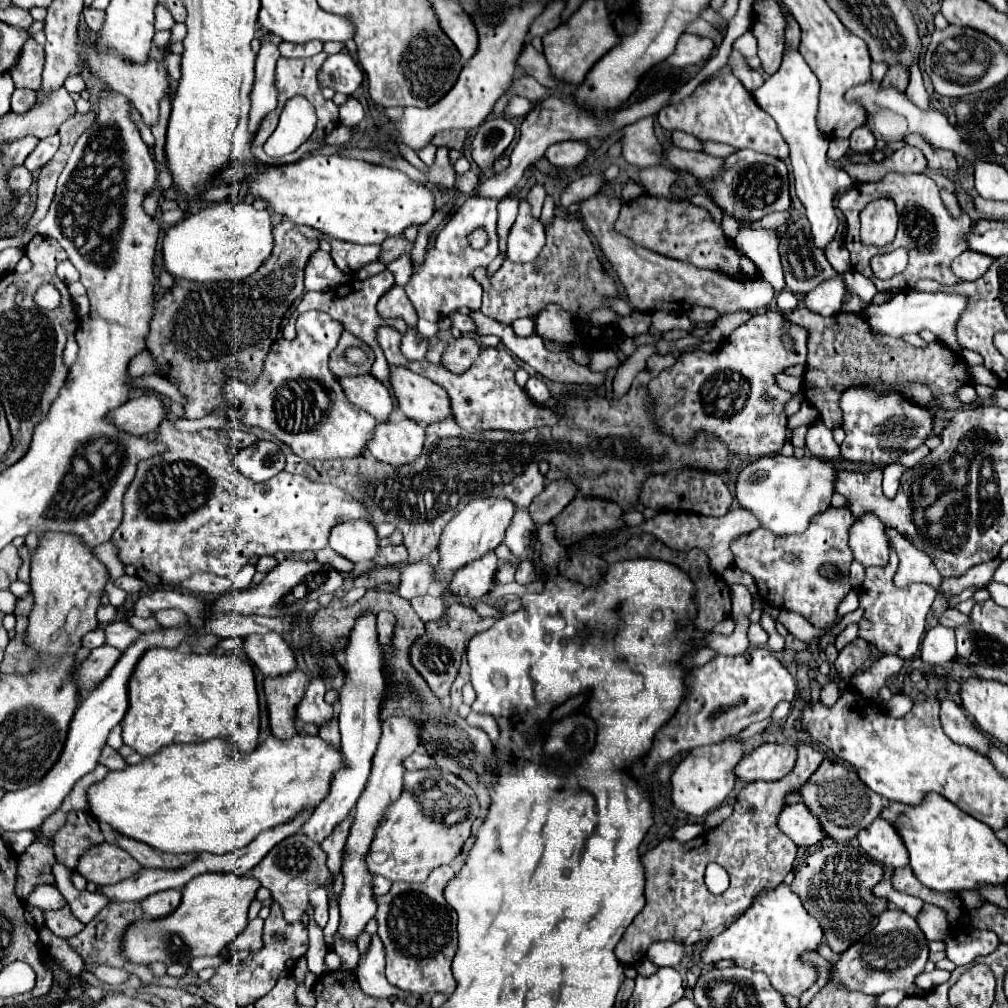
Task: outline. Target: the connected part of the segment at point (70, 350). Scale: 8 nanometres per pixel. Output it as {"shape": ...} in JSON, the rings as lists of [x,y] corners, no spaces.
{"shape":[[[71,333],[71,337],[67,337],[67,347],[65,347],[63,357],[65,357],[65,365],[67,365],[67,367],[71,367],[71,363],[73,363],[75,357],[77,357],[77,341],[75,341],[75,335],[73,335],[73,333]]]}

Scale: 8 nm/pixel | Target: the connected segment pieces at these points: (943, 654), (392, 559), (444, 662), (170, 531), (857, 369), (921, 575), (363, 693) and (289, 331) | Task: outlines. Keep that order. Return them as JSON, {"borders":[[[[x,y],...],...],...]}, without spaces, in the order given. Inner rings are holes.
{"borders":[[[[935,625],[925,633],[921,643],[921,661],[929,667],[937,667],[951,661],[951,657],[955,657],[955,631]]],[[[395,545],[395,547],[383,547],[381,549],[381,555],[387,559],[389,565],[397,565],[397,563],[403,563],[407,559],[407,549],[403,545]]],[[[451,605],[449,611],[447,611],[449,619],[443,617],[439,621],[433,621],[433,623],[427,623],[425,625],[425,635],[421,639],[415,641],[415,645],[411,647],[411,663],[415,665],[415,669],[425,677],[425,681],[429,683],[431,691],[437,695],[437,697],[447,697],[449,691],[451,691],[451,685],[457,677],[457,671],[459,671],[459,663],[461,663],[461,657],[465,653],[465,643],[491,627],[491,623],[495,619],[485,619],[485,617],[479,617],[473,609],[467,609],[463,605]]],[[[167,419],[161,423],[159,427],[159,435],[157,435],[159,441],[163,441],[169,449],[167,453],[159,455],[159,457],[151,457],[147,461],[141,461],[139,463],[139,469],[137,469],[137,475],[133,479],[133,483],[129,485],[129,489],[125,491],[125,499],[123,499],[123,511],[125,511],[125,517],[119,525],[119,529],[115,529],[113,533],[113,543],[119,547],[119,557],[121,561],[127,565],[135,565],[137,567],[137,575],[147,581],[147,583],[153,583],[157,587],[171,587],[173,583],[181,581],[181,579],[187,579],[191,577],[193,573],[215,573],[215,575],[233,575],[235,571],[239,571],[251,557],[263,557],[263,555],[275,555],[275,553],[303,553],[303,551],[319,551],[323,547],[327,546],[329,541],[329,533],[331,529],[337,525],[337,523],[343,523],[343,521],[349,521],[349,519],[367,519],[377,535],[383,539],[383,537],[389,537],[395,527],[391,523],[375,523],[371,517],[365,517],[365,507],[361,507],[361,503],[355,503],[355,499],[347,493],[343,493],[343,489],[335,487],[335,485],[321,485],[321,483],[313,483],[301,475],[291,475],[287,471],[281,471],[279,475],[275,475],[273,479],[269,479],[267,483],[253,483],[251,479],[243,477],[243,473],[239,473],[239,469],[235,469],[235,461],[231,461],[231,457],[235,457],[235,453],[239,449],[245,449],[247,445],[255,443],[257,437],[253,433],[245,433],[245,431],[229,431],[229,429],[203,429],[203,431],[197,431],[197,433],[189,433],[189,431],[177,431],[173,427],[173,423]]],[[[803,303],[787,313],[789,321],[809,329],[809,357],[803,375],[803,397],[815,407],[821,415],[821,421],[829,427],[841,427],[843,413],[839,409],[839,393],[843,389],[857,387],[873,387],[875,383],[887,385],[903,385],[909,381],[921,383],[931,389],[935,401],[939,403],[941,395],[955,395],[957,389],[967,385],[967,363],[961,353],[949,349],[943,343],[929,343],[925,349],[913,347],[903,339],[895,337],[875,337],[867,329],[867,321],[859,313],[837,313],[837,317],[819,317],[811,313]]],[[[887,529],[887,539],[893,543],[901,561],[899,573],[895,575],[895,583],[899,587],[905,587],[909,583],[927,583],[933,585],[935,591],[939,591],[939,583],[943,581],[943,577],[935,569],[933,561],[895,529]]],[[[361,615],[351,631],[349,647],[345,651],[347,661],[347,679],[341,687],[339,697],[339,729],[341,729],[341,753],[343,753],[343,769],[335,773],[331,779],[331,789],[325,797],[325,801],[319,803],[319,809],[309,817],[309,821],[303,825],[303,833],[321,843],[331,829],[341,823],[351,809],[355,807],[355,801],[359,799],[359,793],[363,791],[363,785],[367,783],[369,771],[371,771],[371,757],[375,755],[379,737],[381,737],[381,723],[379,723],[379,709],[381,709],[381,695],[385,689],[385,681],[381,677],[381,665],[379,665],[379,643],[377,643],[377,623],[375,615]]],[[[387,269],[387,271],[383,271],[383,273],[379,273],[379,275],[375,275],[375,277],[369,277],[369,279],[365,279],[365,281],[359,281],[359,279],[353,279],[353,281],[349,281],[349,283],[345,283],[345,285],[341,285],[339,289],[331,289],[331,291],[325,291],[325,293],[315,293],[315,291],[307,291],[305,295],[303,295],[303,299],[301,299],[301,303],[299,303],[299,307],[293,311],[293,315],[289,317],[289,321],[287,321],[287,325],[285,325],[285,339],[293,339],[295,337],[295,321],[297,321],[297,317],[301,315],[301,313],[305,313],[305,311],[309,311],[309,309],[317,309],[317,311],[323,311],[323,313],[327,313],[327,315],[331,315],[333,319],[337,319],[341,325],[343,325],[343,329],[345,331],[349,331],[349,333],[353,333],[353,335],[357,335],[357,337],[361,337],[367,345],[371,345],[373,347],[373,351],[375,351],[375,363],[373,363],[373,375],[381,381],[381,383],[389,383],[389,377],[391,377],[391,373],[389,373],[389,365],[387,365],[387,361],[385,361],[385,355],[383,355],[383,349],[379,347],[379,343],[377,343],[377,329],[379,327],[393,327],[395,331],[399,331],[401,335],[405,335],[407,333],[407,325],[401,321],[401,319],[381,319],[379,315],[377,315],[377,309],[375,309],[375,305],[377,305],[377,301],[391,289],[395,285],[395,279],[393,279],[393,273]]]]}

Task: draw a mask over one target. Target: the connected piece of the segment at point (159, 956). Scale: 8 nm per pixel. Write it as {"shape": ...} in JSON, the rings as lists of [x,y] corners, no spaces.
{"shape":[[[203,873],[193,877],[183,887],[181,905],[167,917],[157,921],[139,919],[127,929],[123,953],[133,963],[171,963],[173,953],[169,951],[171,939],[179,937],[181,943],[187,947],[191,957],[199,955],[219,955],[235,937],[247,927],[247,911],[251,901],[255,899],[257,889],[261,883],[255,877],[233,875],[233,873]]]}

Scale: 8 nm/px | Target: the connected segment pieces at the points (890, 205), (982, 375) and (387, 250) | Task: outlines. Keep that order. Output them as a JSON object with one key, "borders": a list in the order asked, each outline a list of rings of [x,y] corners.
{"borders":[[[[877,199],[861,213],[861,243],[885,247],[895,239],[897,209],[891,199]]],[[[975,365],[975,367],[969,367],[969,377],[971,377],[971,383],[973,385],[979,385],[979,383],[983,383],[983,385],[991,385],[991,387],[999,387],[999,379],[991,373],[991,371],[987,371],[983,365]]],[[[389,237],[381,247],[383,247],[383,251],[381,251],[379,261],[383,261],[385,265],[389,265],[391,261],[399,259],[403,253],[411,253],[413,243],[407,241],[405,237]]]]}

